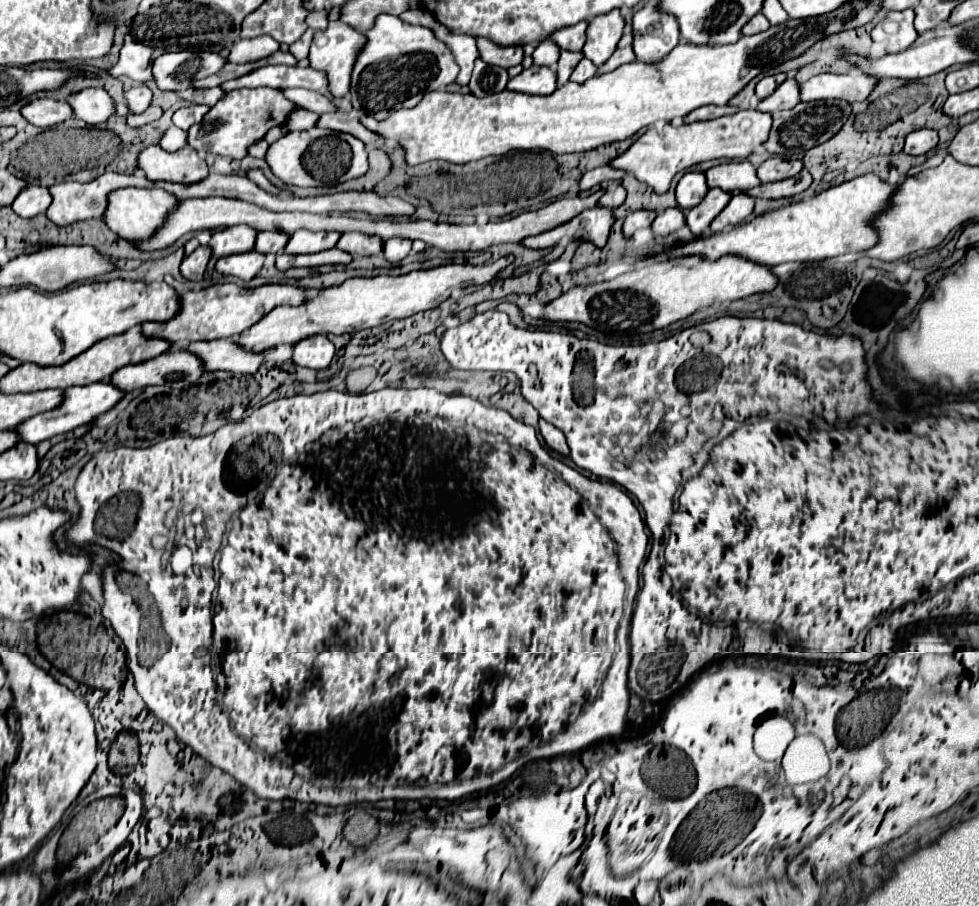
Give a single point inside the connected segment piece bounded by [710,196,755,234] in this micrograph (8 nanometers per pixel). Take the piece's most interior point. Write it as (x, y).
(739, 208)

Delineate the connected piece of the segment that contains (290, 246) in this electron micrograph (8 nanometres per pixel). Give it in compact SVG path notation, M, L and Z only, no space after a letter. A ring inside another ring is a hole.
M297 230L291 234L291 240L287 242L285 252L287 254L313 254L329 250L337 244L341 238L341 232L311 232L311 230ZM305 250L305 252L297 252Z

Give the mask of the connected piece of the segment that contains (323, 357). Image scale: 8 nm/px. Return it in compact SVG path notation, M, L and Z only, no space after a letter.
M313 336L295 346L293 362L311 370L325 370L335 356L335 346L327 340L327 336Z

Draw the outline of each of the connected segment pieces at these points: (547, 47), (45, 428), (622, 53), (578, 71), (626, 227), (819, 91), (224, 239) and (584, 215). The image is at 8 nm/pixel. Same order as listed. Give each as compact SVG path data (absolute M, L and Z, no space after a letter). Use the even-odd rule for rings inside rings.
M543 40L535 52L533 52L533 62L537 66L555 66L559 60L559 46L553 40Z
M109 382L89 384L89 388L69 388L69 392L65 392L65 404L61 404L61 408L57 408L57 412L45 412L43 416L33 416L33 420L27 420L25 424L21 424L21 428L17 428L17 434L21 434L21 438L25 442L37 446L39 442L43 442L55 434L65 434L65 432L75 430L77 426L91 424L97 416L111 410L123 396L125 396L125 392Z
M626 24L623 31L623 38L619 40L617 50L613 52L613 56L599 68L597 74L605 74L609 70L615 70L621 64L629 64L635 60L635 52L633 52L633 30L631 24Z
M583 58L583 60L577 64L577 68L573 70L573 74L571 74L571 82L583 84L583 82L587 82L589 78L593 78L593 76L595 76L595 72L597 72L597 68L593 66L593 62Z
M651 210L631 212L631 214L625 218L625 222L623 222L623 236L625 236L625 238L631 238L635 230L651 226L651 222L655 220L655 216L657 216L657 214L651 212Z
M819 74L801 84L801 100L839 98L847 102L861 102L869 96L877 80L857 74Z
M233 226L227 230L219 230L213 234L209 246L213 248L213 256L221 258L221 256L231 256L231 254L241 254L243 250L253 250L255 246L255 236L257 230L249 228L249 226ZM237 250L237 252L231 252Z
M597 206L593 210L581 212L563 226L543 232L541 236L529 236L529 240L523 240L521 244L529 248L551 248L563 238L569 238L569 240L587 240L597 248L603 248L607 244L613 222L615 222L613 210Z

